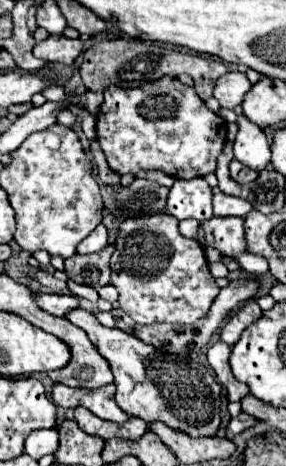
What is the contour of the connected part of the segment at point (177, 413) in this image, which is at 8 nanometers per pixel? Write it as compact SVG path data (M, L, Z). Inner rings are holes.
M43 294L35 296L39 308L53 316L63 316L71 320L75 326L83 328L89 340L95 344L97 352L109 362L111 372L115 376L115 402L129 416L143 418L145 422L161 420L167 426L181 430L189 436L213 436L219 428L219 398L221 386L215 382L213 374L193 358L183 358L175 354L165 354L151 344L133 338L117 328L103 326L91 312L77 308L79 300L75 296L65 294ZM73 310L73 312L69 312Z

